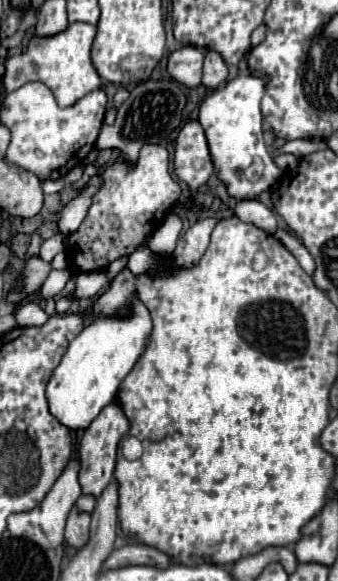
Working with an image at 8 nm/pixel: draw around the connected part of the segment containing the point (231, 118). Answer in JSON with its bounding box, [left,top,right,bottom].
[199,74,281,200]

